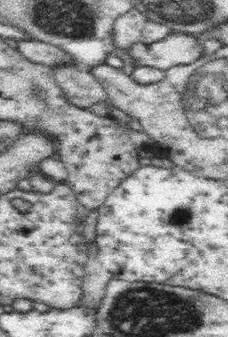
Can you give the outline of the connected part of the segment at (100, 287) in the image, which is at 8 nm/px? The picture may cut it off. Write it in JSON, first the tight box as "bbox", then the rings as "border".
{"bbox":[79,242,113,306],"border":[[[97,242],[88,246],[88,260],[85,264],[86,276],[83,282],[83,299],[79,302],[81,306],[100,306],[101,300],[108,282],[113,279],[113,274],[104,268],[99,259],[101,250]]]}

